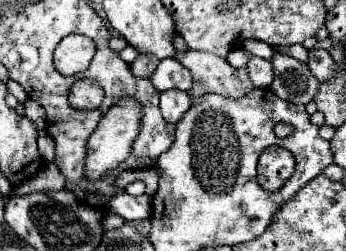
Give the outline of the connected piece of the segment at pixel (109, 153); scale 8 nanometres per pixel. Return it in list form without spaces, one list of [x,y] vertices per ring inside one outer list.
[[[121,99],[117,107],[111,107],[99,121],[99,127],[95,127],[93,137],[89,137],[87,143],[87,159],[85,159],[85,173],[89,181],[99,181],[105,177],[109,171],[117,169],[125,159],[129,159],[133,151],[133,139],[141,131],[141,119],[143,119],[143,109],[139,107],[137,99]]]

